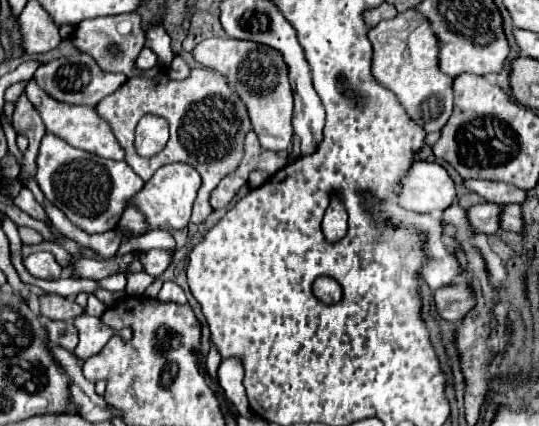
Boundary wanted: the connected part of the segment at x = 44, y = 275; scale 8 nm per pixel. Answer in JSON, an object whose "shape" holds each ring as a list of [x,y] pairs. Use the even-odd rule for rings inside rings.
{"shape":[[[50,251],[32,253],[22,263],[32,277],[38,277],[38,279],[60,279],[62,277],[62,267],[56,263]]]}

